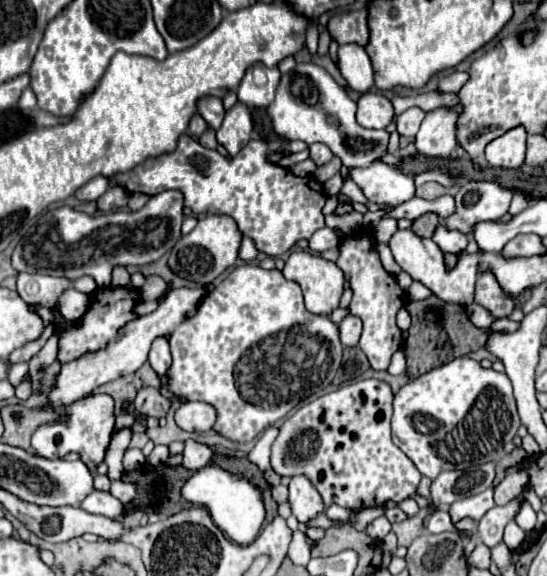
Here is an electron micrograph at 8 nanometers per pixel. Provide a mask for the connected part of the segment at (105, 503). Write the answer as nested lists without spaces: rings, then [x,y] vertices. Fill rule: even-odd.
[[[93,490],[83,502],[81,508],[91,514],[105,514],[107,518],[117,518],[123,514],[123,504],[103,490]]]

